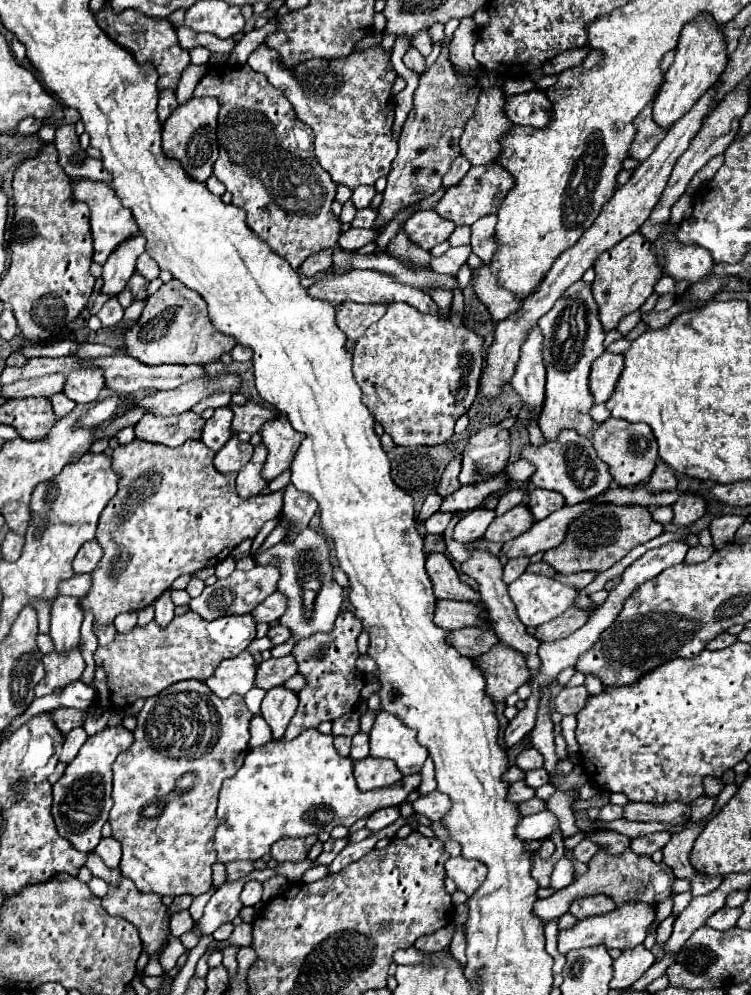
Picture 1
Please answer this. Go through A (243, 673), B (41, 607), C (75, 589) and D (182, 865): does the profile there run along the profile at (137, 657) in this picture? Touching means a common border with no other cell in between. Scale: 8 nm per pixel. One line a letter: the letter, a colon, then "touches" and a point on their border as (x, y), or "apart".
A: touches (223, 660)
B: apart
C: apart
D: touches (175, 682)

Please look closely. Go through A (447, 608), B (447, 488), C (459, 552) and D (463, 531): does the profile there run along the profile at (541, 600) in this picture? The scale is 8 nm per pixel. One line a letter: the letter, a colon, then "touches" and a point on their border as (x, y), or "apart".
A: apart
B: apart
C: apart
D: apart

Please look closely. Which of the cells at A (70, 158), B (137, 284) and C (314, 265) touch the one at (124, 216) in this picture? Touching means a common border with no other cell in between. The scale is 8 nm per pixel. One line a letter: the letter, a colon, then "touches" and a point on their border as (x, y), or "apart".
A: touches (91, 180)
B: apart
C: apart

